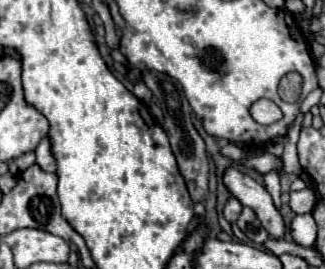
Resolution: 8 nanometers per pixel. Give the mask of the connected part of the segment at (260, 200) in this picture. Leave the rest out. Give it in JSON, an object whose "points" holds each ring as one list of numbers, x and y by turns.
{"points":[[228,167,222,175,222,181,228,187,228,191,232,193,232,197,236,197,244,207,250,207,256,213,256,217,262,221,262,225,266,227,270,237,280,239,284,235,282,215,274,207,272,197,264,189,264,185,254,181,250,175,238,171,236,167]]}

